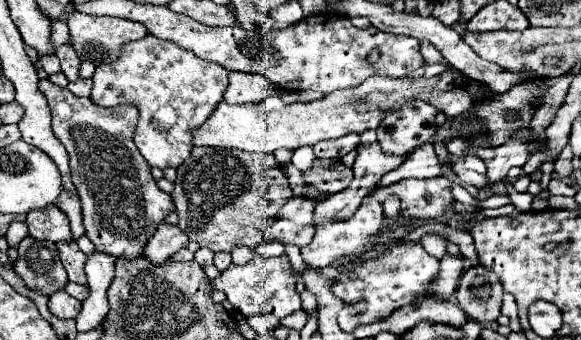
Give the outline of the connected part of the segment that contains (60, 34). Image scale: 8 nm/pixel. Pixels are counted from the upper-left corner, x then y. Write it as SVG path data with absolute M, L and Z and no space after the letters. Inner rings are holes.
M55 20L51 24L51 44L53 44L53 48L59 48L59 46L67 44L67 40L69 40L67 24L63 20Z

